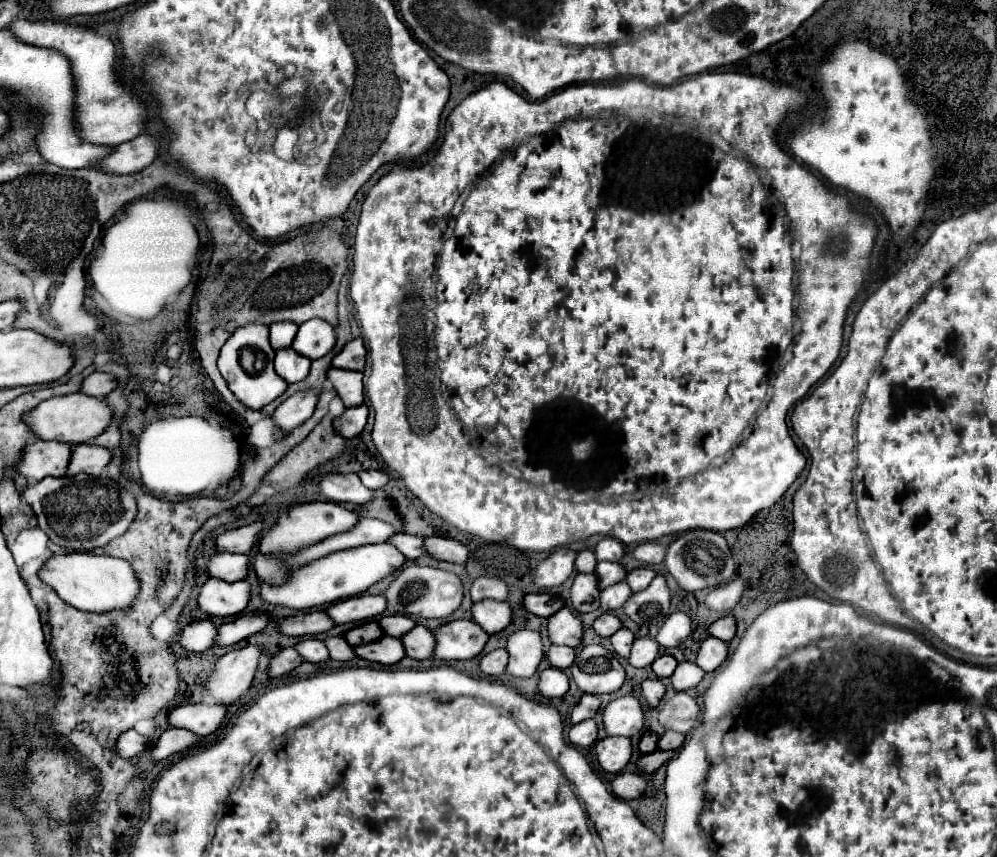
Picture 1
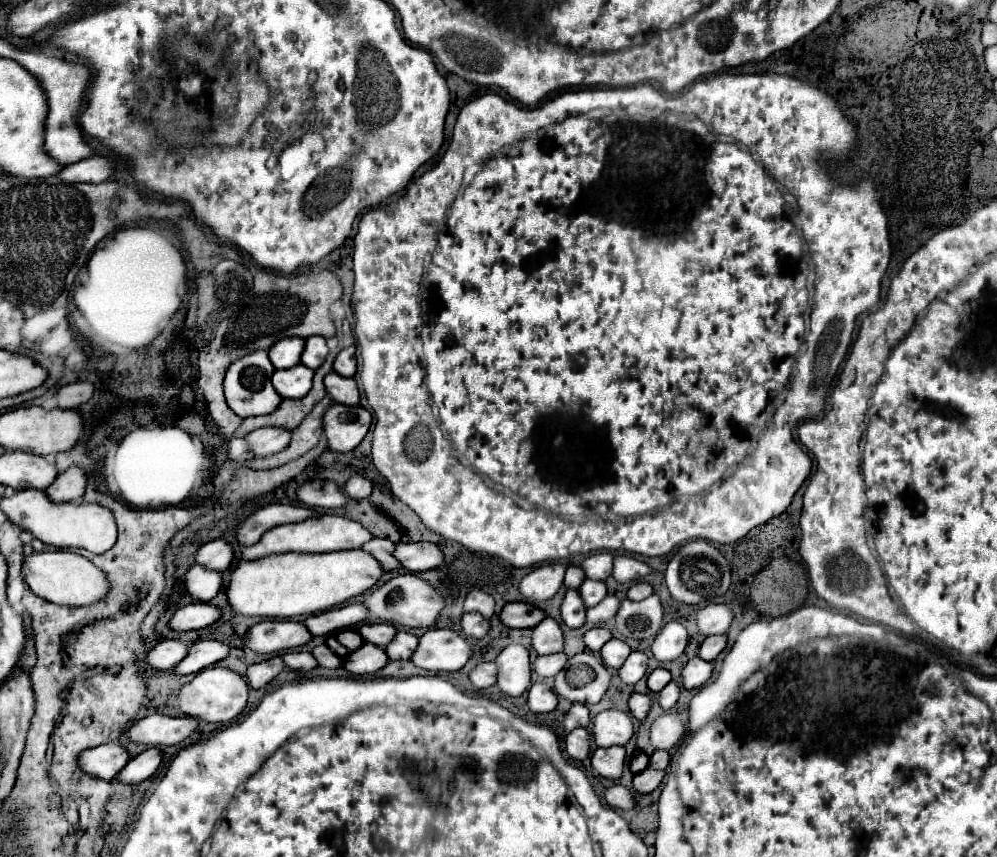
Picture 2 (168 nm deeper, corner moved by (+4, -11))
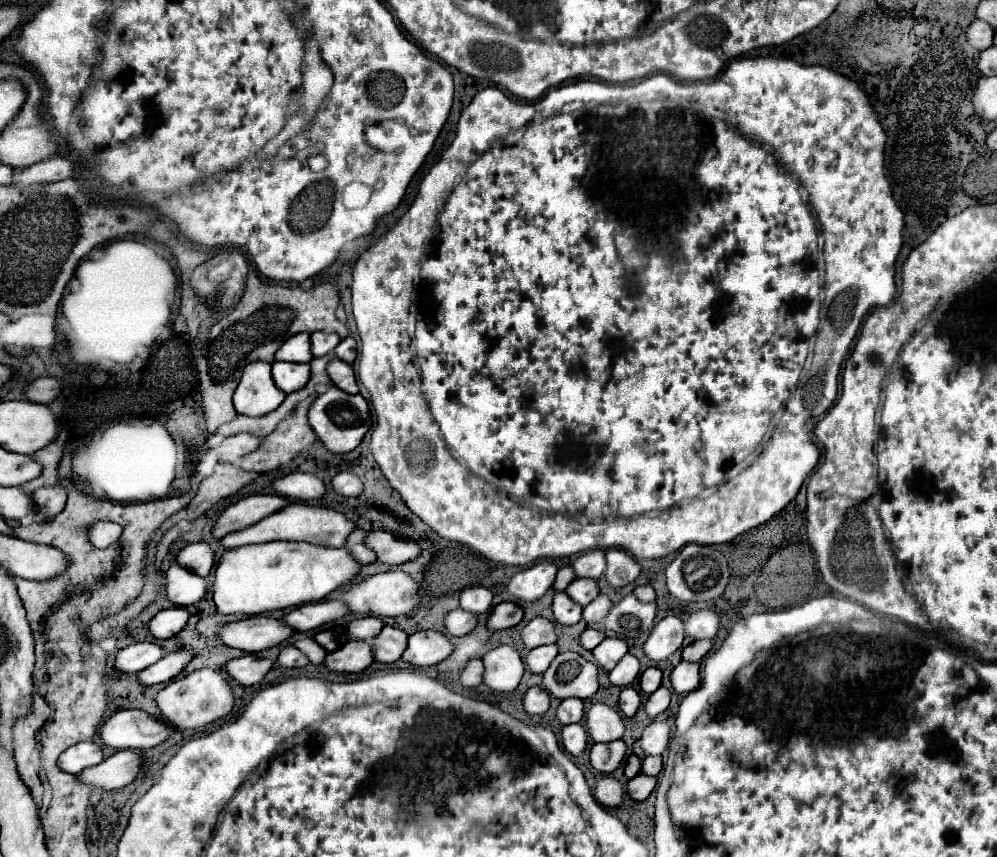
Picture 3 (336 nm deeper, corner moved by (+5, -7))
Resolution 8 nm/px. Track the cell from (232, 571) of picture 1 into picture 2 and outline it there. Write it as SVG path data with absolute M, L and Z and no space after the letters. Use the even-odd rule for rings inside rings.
M191 565L189 571L185 573L185 587L187 593L199 601L199 603L207 603L211 601L219 589L223 587L223 577L217 571L209 571L203 569L201 565Z

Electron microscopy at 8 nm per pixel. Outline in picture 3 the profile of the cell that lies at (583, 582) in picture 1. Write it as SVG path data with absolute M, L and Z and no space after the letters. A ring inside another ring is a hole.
M564 591L554 595L552 611L554 611L554 617L560 625L574 625L582 619L582 607L576 601L572 601L570 597L566 597Z

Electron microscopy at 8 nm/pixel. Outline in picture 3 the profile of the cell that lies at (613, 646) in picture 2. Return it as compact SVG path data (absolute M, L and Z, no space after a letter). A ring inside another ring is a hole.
M606 637L598 647L594 647L592 653L600 667L604 667L606 671L612 671L616 667L616 663L628 653L628 645L624 639Z

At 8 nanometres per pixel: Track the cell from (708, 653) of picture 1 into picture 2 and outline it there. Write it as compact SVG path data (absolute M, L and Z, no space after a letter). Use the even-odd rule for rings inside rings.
M691 657L683 669L683 687L685 689L697 689L701 685L705 685L713 675L713 665L699 659L699 657Z

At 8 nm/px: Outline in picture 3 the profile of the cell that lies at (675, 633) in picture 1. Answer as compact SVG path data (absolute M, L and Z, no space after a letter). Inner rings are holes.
M664 617L650 633L648 641L644 643L644 653L652 661L668 659L674 651L682 647L682 641L686 637L684 623L678 617Z

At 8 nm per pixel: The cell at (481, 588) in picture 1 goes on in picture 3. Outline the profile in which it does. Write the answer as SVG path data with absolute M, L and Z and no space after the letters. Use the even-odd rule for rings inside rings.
M466 587L460 593L460 607L470 613L488 613L492 609L492 591L486 587Z

